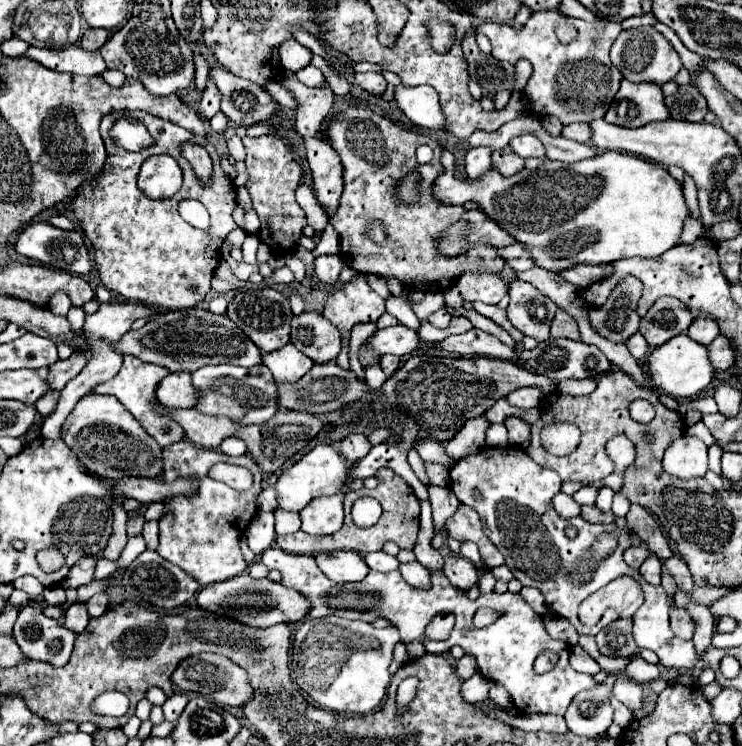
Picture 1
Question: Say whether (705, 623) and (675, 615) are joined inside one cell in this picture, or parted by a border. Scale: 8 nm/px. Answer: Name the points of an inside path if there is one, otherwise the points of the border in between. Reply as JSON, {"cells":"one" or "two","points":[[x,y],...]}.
{"cells":"two","points":[[686,609],[687,612],[689,612],[690,616],[692,616],[692,620],[694,620],[694,622],[696,623],[696,629],[691,633],[690,640]]}

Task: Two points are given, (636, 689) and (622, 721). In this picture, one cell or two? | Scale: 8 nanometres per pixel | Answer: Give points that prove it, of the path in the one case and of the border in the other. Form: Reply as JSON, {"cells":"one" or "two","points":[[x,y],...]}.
{"cells":"two","points":[[612,690],[615,698],[618,699],[624,706],[626,706],[626,708],[629,708],[634,713]]}

